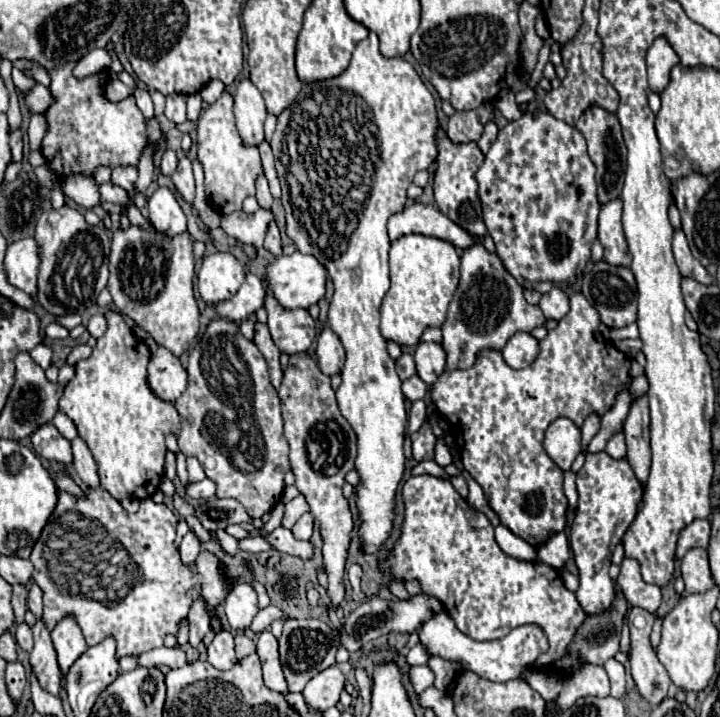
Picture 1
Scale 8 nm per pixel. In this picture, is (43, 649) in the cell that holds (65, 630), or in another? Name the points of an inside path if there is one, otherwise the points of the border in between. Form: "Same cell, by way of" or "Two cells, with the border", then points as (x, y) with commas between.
Two cells, with the border (51, 632), (52, 643), (54, 644), (54, 649), (57, 655), (58, 667), (62, 672), (61, 694)

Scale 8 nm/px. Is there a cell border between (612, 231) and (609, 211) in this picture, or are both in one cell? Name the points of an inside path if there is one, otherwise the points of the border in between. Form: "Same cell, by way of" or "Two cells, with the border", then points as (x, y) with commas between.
Same cell, by way of (610, 221)

